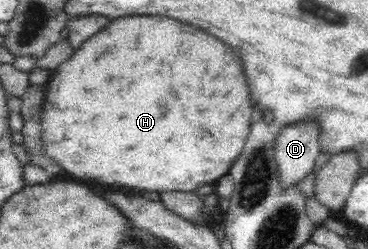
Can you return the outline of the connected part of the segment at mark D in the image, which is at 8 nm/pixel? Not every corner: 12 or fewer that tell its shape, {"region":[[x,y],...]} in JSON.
{"region":[[313,122],[276,131],[279,187],[306,178],[320,151]]}

